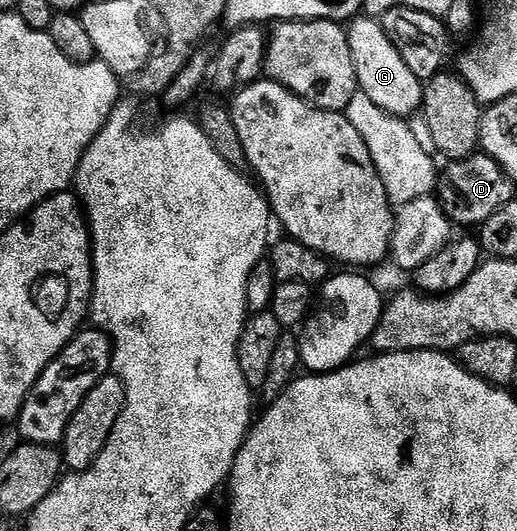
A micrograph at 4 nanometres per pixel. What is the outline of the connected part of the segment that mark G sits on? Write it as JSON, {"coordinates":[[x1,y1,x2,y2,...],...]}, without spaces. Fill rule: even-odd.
{"coordinates":[[357,16,347,23,350,56,354,56,354,72,359,93,370,96,382,112,392,114,395,118,411,119,411,114,424,105,424,87,414,72,410,72,406,60,398,56,398,48,390,44,390,36,380,27,379,21,367,16]]}

